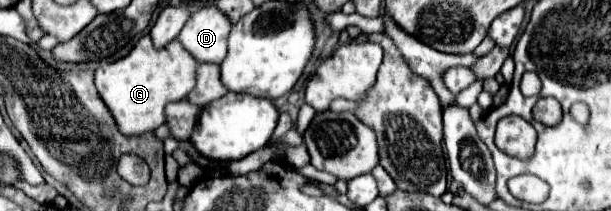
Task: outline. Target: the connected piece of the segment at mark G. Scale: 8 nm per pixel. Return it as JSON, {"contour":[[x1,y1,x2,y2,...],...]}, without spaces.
{"contour":[[143,35,127,57,115,63,105,63,95,71,97,91,117,119,117,125,121,125,123,133,155,131,167,121,167,103,185,99,193,91,195,83,197,59,193,59,193,55,189,55,177,39,167,47,157,49,149,35]]}

